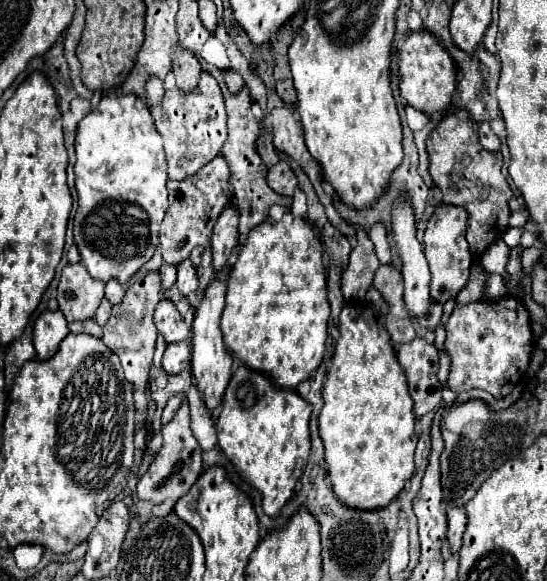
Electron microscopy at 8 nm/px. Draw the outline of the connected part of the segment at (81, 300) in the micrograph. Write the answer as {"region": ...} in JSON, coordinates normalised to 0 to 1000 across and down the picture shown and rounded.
{"region":[[[148,453],[122,456],[104,494],[108,532],[126,556],[170,549],[188,515],[188,501],[192,487],[174,484]]]}

